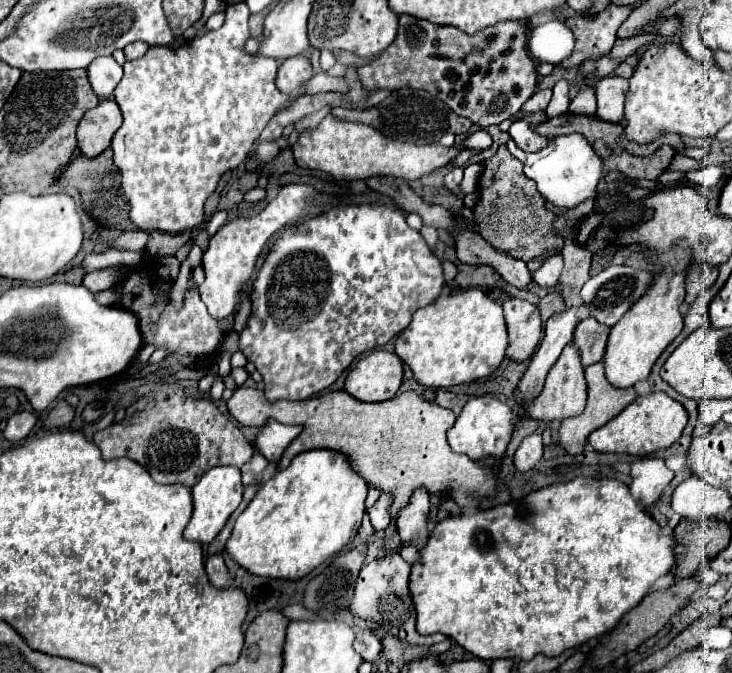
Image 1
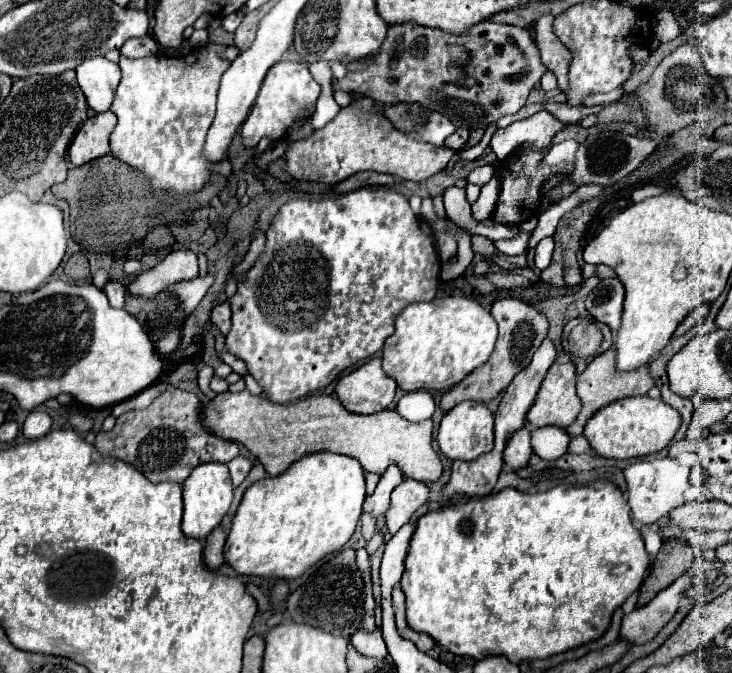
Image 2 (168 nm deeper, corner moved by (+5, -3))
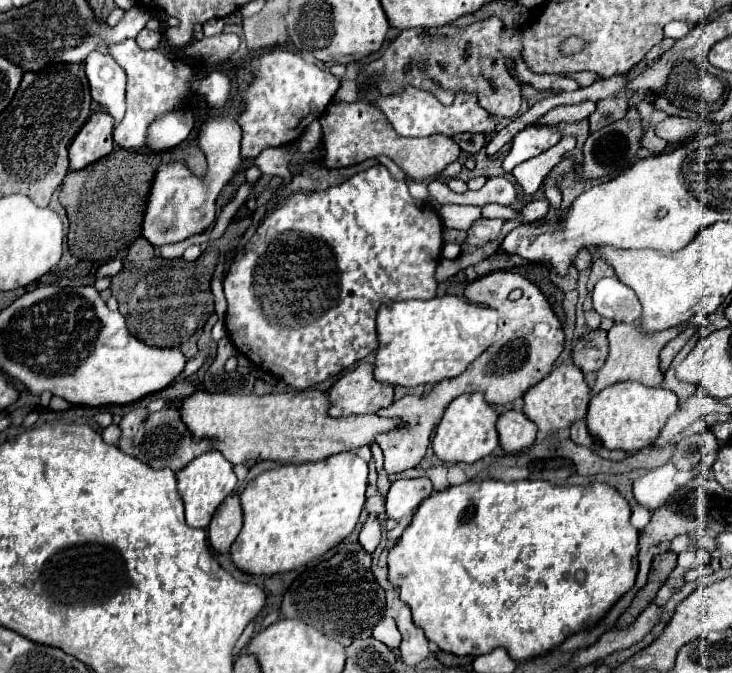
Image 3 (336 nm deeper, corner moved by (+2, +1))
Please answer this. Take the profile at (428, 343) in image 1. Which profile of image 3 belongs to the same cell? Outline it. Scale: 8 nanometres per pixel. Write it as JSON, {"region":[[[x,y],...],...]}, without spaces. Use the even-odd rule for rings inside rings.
{"region":[[[437,296],[431,300],[399,300],[387,302],[379,308],[377,314],[377,334],[379,334],[379,348],[375,358],[375,380],[393,386],[415,388],[419,384],[437,384],[441,380],[457,378],[467,370],[467,366],[483,352],[487,346],[493,344],[497,336],[497,312],[469,302],[467,298],[459,296]]]}

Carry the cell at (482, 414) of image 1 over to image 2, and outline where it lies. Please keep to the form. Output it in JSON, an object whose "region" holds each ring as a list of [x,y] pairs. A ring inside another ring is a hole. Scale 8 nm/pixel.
{"region":[[[460,402],[444,414],[436,442],[440,452],[450,460],[476,460],[480,454],[490,452],[494,446],[494,414],[482,402]]]}

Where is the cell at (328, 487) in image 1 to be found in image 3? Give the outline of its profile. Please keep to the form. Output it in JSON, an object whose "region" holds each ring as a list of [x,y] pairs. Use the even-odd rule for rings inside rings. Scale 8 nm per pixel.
{"region":[[[355,452],[267,470],[241,492],[243,528],[233,544],[233,564],[249,574],[291,572],[341,544],[357,526],[365,506],[367,464]]]}

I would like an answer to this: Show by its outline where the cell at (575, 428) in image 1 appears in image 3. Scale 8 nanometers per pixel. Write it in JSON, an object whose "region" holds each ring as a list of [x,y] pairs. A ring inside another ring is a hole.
{"region":[[[635,322],[635,324],[613,324],[613,328],[607,334],[607,338],[609,338],[609,356],[607,356],[605,364],[595,372],[597,378],[595,378],[595,386],[591,390],[591,396],[601,392],[605,386],[611,386],[615,382],[627,382],[627,380],[641,382],[643,386],[659,386],[663,382],[663,374],[659,370],[659,352],[681,330],[683,330],[683,326],[647,336],[639,330],[639,322]]]}

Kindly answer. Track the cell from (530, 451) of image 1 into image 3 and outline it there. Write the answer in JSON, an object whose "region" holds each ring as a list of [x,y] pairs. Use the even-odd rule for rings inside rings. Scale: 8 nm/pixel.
{"region":[[[509,410],[499,416],[497,432],[499,432],[499,444],[507,454],[529,448],[537,438],[537,426],[523,412],[515,410]]]}

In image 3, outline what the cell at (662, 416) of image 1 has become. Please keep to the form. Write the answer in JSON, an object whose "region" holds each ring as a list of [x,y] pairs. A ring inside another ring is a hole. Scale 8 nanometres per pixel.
{"region":[[[619,382],[591,398],[587,410],[587,428],[609,450],[637,452],[653,444],[669,416],[677,410],[677,396],[665,388],[647,388],[639,382]]]}

